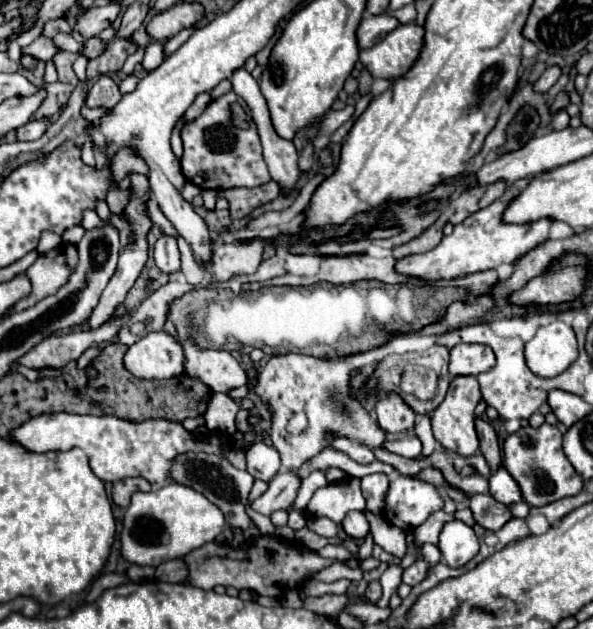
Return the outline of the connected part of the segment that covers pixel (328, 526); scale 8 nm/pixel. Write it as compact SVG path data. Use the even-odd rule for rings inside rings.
M315 517L308 519L307 526L320 536L324 537L339 537L341 539L351 538L343 528L337 526L333 521L325 517Z

